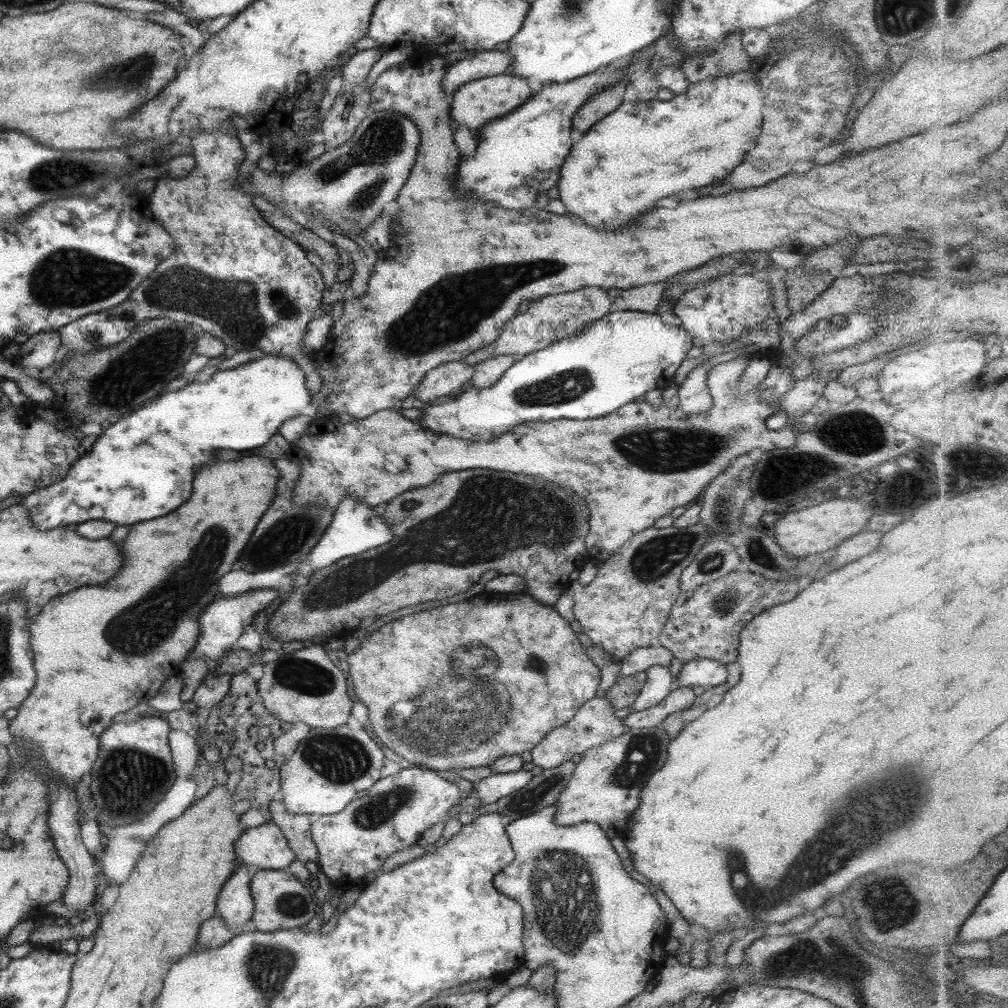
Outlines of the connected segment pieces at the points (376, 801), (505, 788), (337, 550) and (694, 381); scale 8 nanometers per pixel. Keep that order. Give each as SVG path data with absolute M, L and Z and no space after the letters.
M417 766L402 767L396 773L381 777L367 790L367 794L348 802L338 814L320 816L310 824L320 876L327 879L331 887L336 889L357 884L357 880L365 877L367 873L375 873L376 868L391 854L415 845L421 833L440 822L451 807L459 805L461 801L461 790L457 786L439 777L434 770Z
M525 769L510 773L491 773L487 777L475 782L473 789L478 796L479 805L493 804L515 790L519 790L531 780L531 773Z
M345 494L339 504L337 504L333 511L333 519L331 523L325 529L323 535L317 544L313 546L311 552L303 557L303 564L297 566L295 574L301 574L301 576L309 576L311 570L319 570L319 568L325 568L345 556L355 556L355 554L361 554L369 548L375 548L375 546L381 546L385 542L391 540L391 532L389 532L389 526L381 520L381 516L375 514L375 507L369 508L365 506L365 502L357 502L357 498L351 498L351 494Z
M708 359L695 366L677 387L678 408L685 414L707 412L711 407L712 401L706 385L708 370L705 365L707 362Z

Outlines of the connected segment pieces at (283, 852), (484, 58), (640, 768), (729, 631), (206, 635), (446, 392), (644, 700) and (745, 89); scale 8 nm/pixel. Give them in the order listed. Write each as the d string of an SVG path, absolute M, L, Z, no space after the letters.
M271 822L245 829L233 847L239 861L259 870L285 870L296 859L283 833Z
M497 50L481 51L471 57L461 58L455 63L449 63L441 86L443 92L451 96L459 86L465 82L471 82L477 78L487 78L495 74L503 74L509 70L511 65L511 56L509 52Z
M660 726L647 728L628 728L617 738L605 741L595 747L591 747L575 759L573 773L568 778L565 789L559 793L555 806L554 824L556 826L572 826L583 822L591 822L601 828L607 839L619 837L623 840L627 831L627 820L630 818L635 806L639 806L639 790L644 782L666 761L667 745L671 739Z
M741 567L695 589L681 591L671 605L668 620L654 644L667 648L684 663L695 659L733 663L737 659L740 630L747 622L771 606L789 602L799 589L794 580L768 579Z
M246 590L243 594L233 598L215 598L207 604L207 608L201 612L197 625L199 634L195 646L190 650L187 658L199 658L199 656L211 660L219 660L223 654L229 652L233 642L239 638L243 627L251 624L253 614L263 610L267 604L271 604L279 596L277 590Z
M463 361L447 362L429 370L415 386L412 396L423 403L433 404L458 392L472 372L473 366Z
M651 666L645 670L645 682L629 712L639 712L661 702L673 689L673 676L667 666Z
M737 71L735 73L727 73L726 75L719 75L707 80L696 83L689 83L687 90L683 94L675 95L668 101L658 100L653 98L651 100L636 100L626 102L623 101L614 111L606 114L600 118L589 131L580 134L574 138L573 144L569 149L569 154L563 158L563 164L559 166L559 180L556 182L558 190L559 201L567 208L567 212L579 216L585 224L595 226L595 228L603 228L603 230L617 230L619 226L625 226L633 220L633 216L653 208L653 204L659 198L665 198L668 195L674 195L679 190L697 189L701 187L713 188L716 182L723 181L732 168L739 165L743 160L744 154L753 147L755 138L760 134L761 130L761 110L763 106L763 93L761 93L761 85L755 79L750 71Z

